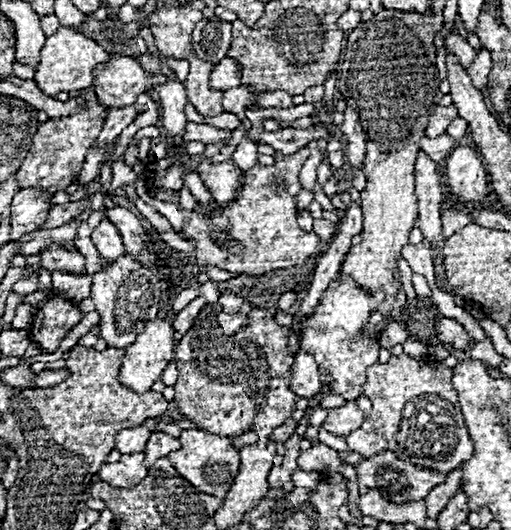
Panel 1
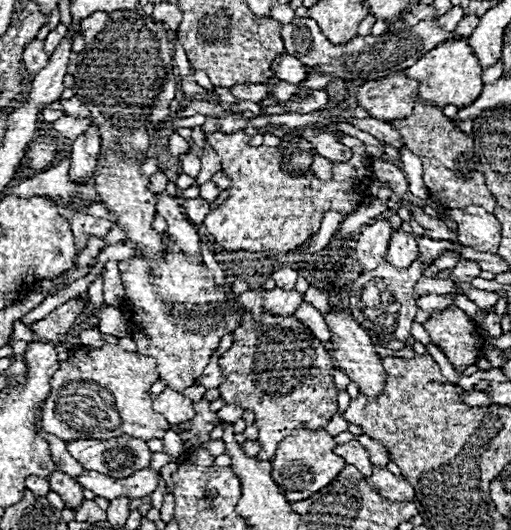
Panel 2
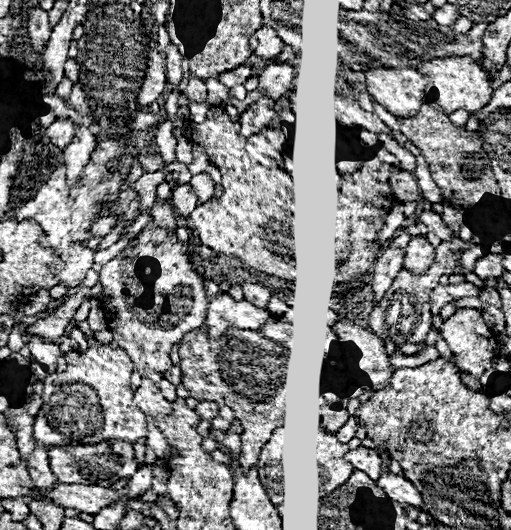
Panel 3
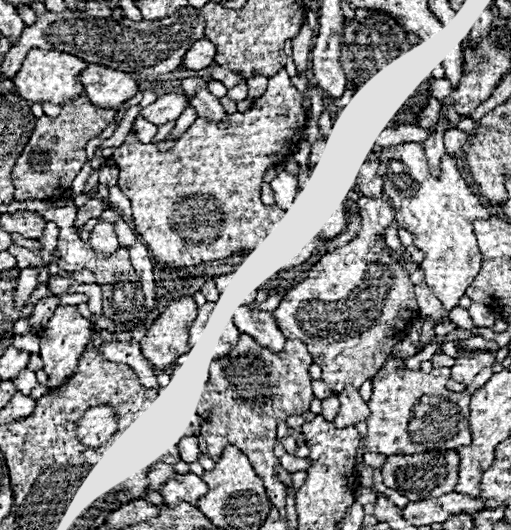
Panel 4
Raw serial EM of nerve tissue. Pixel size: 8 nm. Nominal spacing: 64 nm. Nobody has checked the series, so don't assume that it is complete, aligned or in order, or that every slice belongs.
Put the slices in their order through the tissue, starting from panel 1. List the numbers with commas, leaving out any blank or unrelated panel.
1, 2, 3, 4

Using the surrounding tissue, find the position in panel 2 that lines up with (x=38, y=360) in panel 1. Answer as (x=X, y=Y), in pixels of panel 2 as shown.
(x=475, y=374)

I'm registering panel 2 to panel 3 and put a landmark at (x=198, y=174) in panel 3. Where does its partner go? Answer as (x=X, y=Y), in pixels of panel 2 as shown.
(x=208, y=184)

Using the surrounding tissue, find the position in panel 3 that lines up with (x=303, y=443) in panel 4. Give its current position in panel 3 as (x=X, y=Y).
(x=211, y=426)

